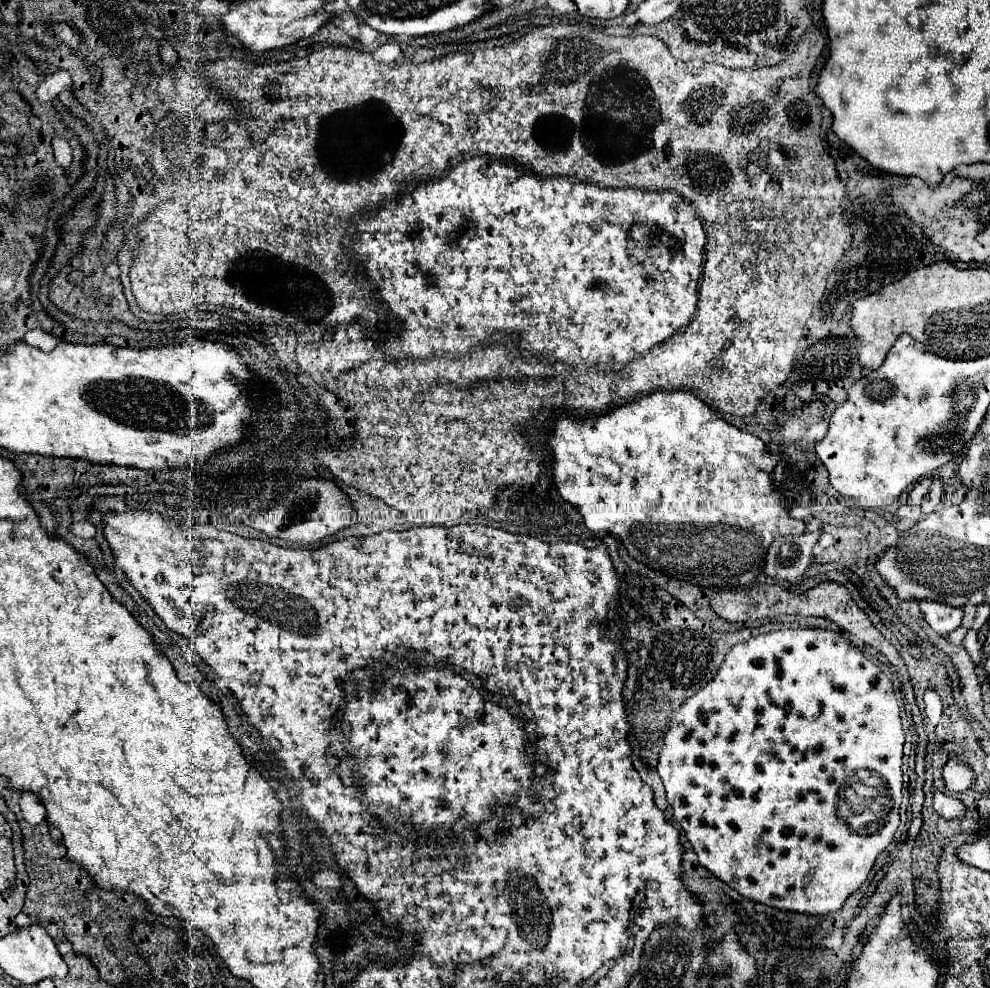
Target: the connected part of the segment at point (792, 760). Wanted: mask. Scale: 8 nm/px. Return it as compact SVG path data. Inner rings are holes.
M785 629L767 635L757 635L741 645L735 645L715 679L701 691L691 695L671 721L671 729L663 737L659 751L657 771L667 791L667 801L673 809L673 819L685 831L699 863L711 871L717 879L727 883L739 895L759 901L769 907L783 911L807 913L807 915L829 915L843 907L845 899L853 895L867 879L877 855L891 843L899 825L901 805L901 759L903 759L905 735L901 729L899 705L895 699L893 683L889 677L841 633L829 629ZM859 769L869 769L877 779L859 781L851 779Z

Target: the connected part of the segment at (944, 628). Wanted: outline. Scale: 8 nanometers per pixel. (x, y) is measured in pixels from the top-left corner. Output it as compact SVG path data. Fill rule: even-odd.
M919 601L925 621L941 635L951 633L961 625L963 609L953 609L951 605L939 605L937 601Z

